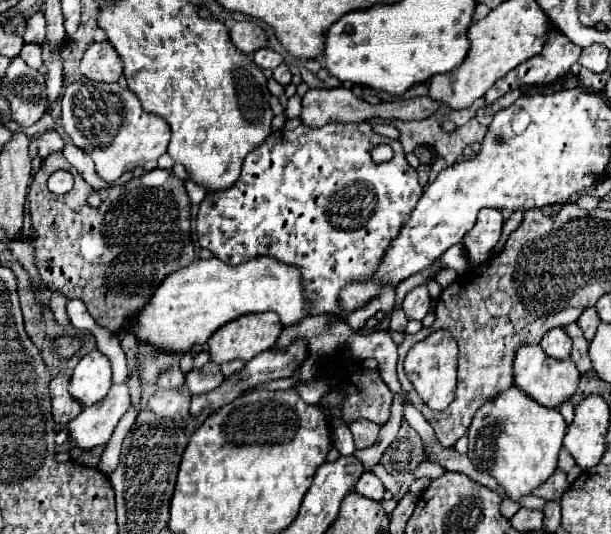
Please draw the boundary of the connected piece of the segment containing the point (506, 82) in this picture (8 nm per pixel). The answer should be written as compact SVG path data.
M552 28L548 30L546 44L538 56L532 56L530 60L522 62L514 70L510 70L508 76L500 78L488 92L486 92L486 104L492 104L500 96L504 96L510 90L516 90L526 84L550 84L558 76L568 74L570 66L580 58L582 48L572 44L560 30Z

